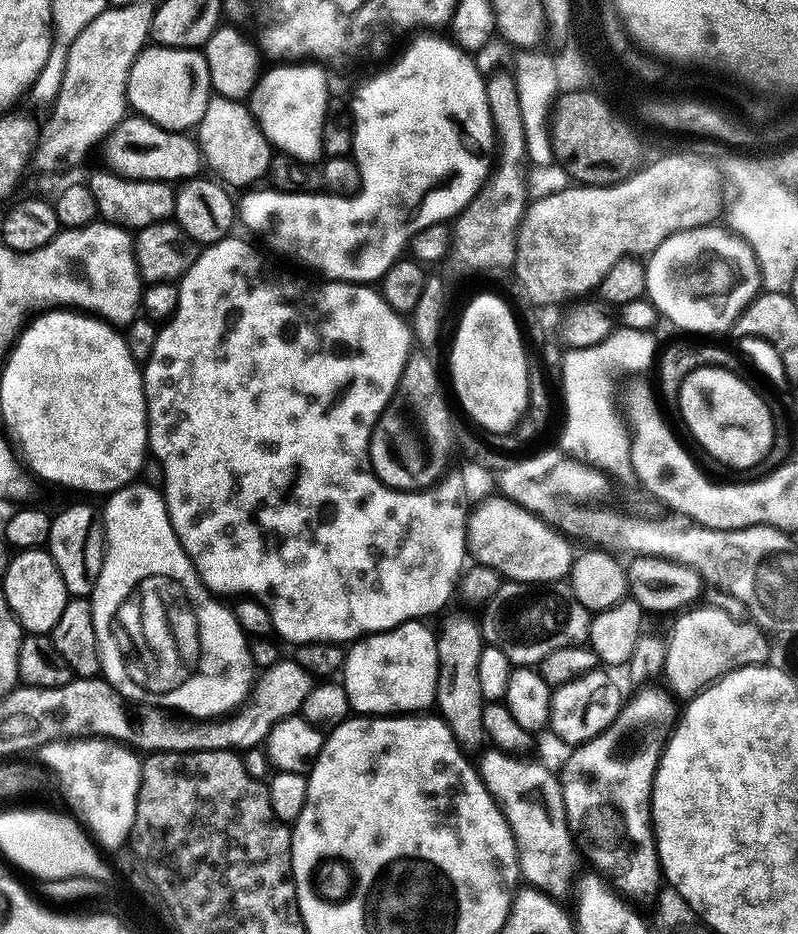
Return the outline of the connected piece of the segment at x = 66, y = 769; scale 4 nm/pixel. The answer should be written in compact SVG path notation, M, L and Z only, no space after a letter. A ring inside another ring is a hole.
M73 738L70 740L55 740L44 744L38 750L39 763L50 771L57 780L60 779L60 788L64 791L64 800L69 804L71 815L80 822L90 833L91 839L101 849L125 847L126 841L132 835L134 814L138 802L140 789L141 757L133 749L117 744L114 740L99 738Z

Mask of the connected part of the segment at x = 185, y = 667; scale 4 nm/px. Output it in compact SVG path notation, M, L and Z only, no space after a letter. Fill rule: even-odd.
M133 482L125 488L119 488L107 497L102 507L104 521L104 561L98 574L98 582L91 594L92 613L94 614L94 634L98 634L98 654L103 679L113 684L124 696L125 700L137 704L152 704L155 708L171 710L173 713L185 712L185 717L195 718L200 722L208 722L213 718L224 718L237 711L248 700L258 676L255 661L252 660L252 649L249 637L238 626L236 616L231 607L223 599L217 598L205 588L200 576L194 570L186 550L182 550L182 542L178 542L178 534L174 534L174 526L168 517L168 507L164 501L164 493L160 488L151 488L143 482Z

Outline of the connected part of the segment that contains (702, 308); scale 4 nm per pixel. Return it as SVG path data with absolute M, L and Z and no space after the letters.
M698 227L682 230L678 233L672 233L669 237L661 242L660 246L651 252L646 260L646 286L644 287L647 299L652 301L657 313L661 317L664 316L676 328L681 328L681 333L692 334L688 332L720 332L729 327L732 321L739 315L742 305L750 300L754 294L752 289L752 276L748 272L744 272L740 276L740 280L736 280L728 288L728 293L717 302L716 305L707 304L704 301L704 283L707 282L708 276L704 272L700 272L697 276L688 277L688 259L691 258L692 252L704 252L708 248L708 244L712 248L716 248L716 252L720 256L729 256L732 264L736 268L740 268L744 264L743 256L746 256L744 244L740 238L730 235L723 227L716 228L712 232L712 237L708 240L707 227Z

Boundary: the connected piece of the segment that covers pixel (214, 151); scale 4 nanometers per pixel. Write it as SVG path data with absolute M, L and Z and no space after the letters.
M213 95L206 106L206 114L202 114L200 123L194 129L194 139L200 146L203 163L207 167L209 164L217 172L215 175L233 189L247 189L260 182L255 180L260 180L263 176L265 179L269 175L274 149L264 137L264 132L256 123L247 103Z

